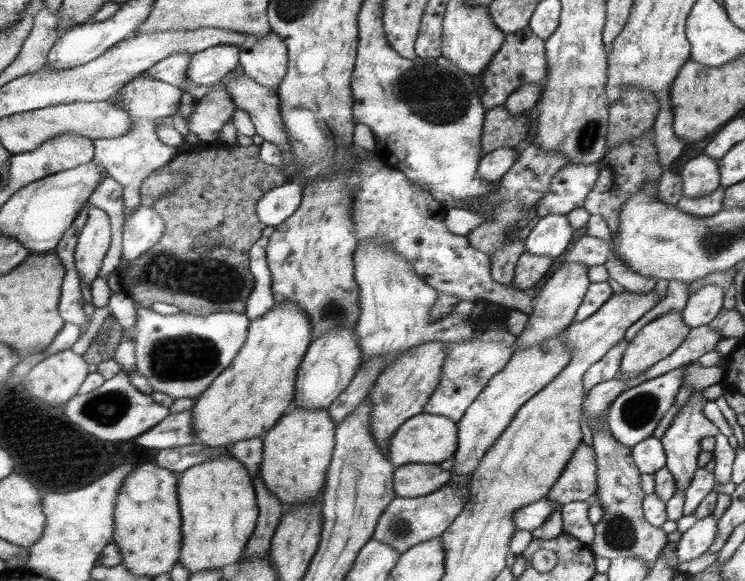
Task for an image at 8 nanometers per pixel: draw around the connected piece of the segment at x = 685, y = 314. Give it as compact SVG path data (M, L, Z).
M707 284L688 297L681 310L682 320L691 328L708 325L723 309L725 291L715 284Z

